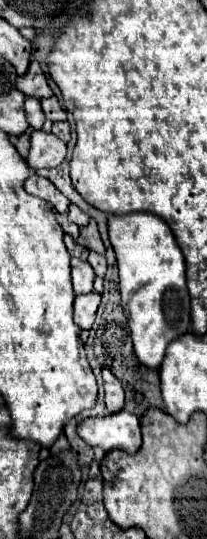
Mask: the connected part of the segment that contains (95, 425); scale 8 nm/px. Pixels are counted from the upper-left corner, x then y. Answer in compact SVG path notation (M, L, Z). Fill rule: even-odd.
M126 409L102 417L82 419L78 423L78 435L88 445L102 447L104 451L122 449L126 453L134 453L142 443L138 417Z

